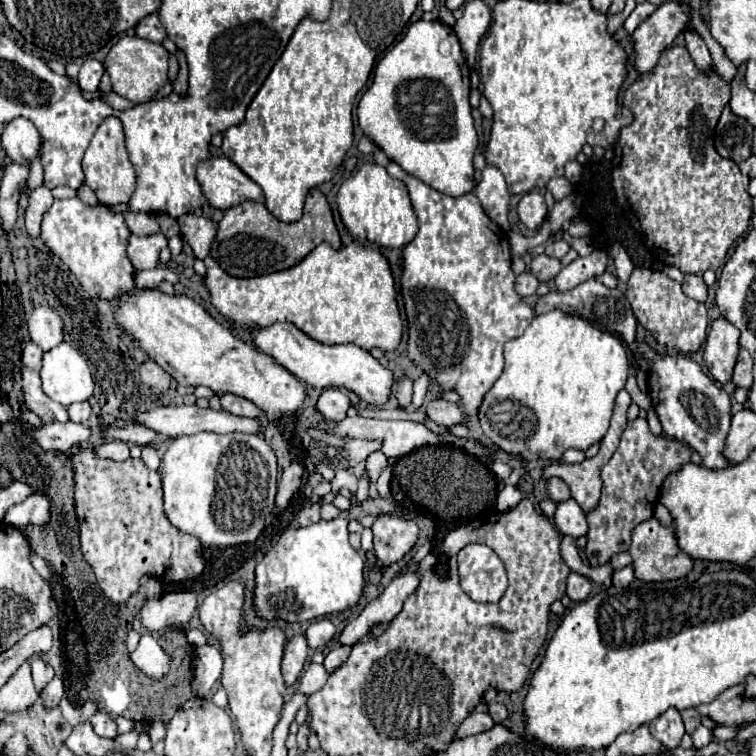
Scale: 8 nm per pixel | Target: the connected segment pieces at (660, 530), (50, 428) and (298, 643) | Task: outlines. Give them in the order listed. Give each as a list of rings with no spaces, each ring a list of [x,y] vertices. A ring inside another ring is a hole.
[[[654,517],[636,525],[636,529],[632,531],[632,547],[630,547],[630,555],[632,555],[632,567],[634,567],[634,575],[640,581],[672,581],[672,579],[682,579],[692,571],[692,559],[680,551],[678,541],[674,531],[662,527]],[[640,547],[646,547],[646,551],[642,551]]]
[[[66,421],[66,423],[50,423],[40,429],[30,427],[30,433],[40,443],[42,449],[46,449],[46,451],[58,449],[58,451],[68,453],[72,445],[88,441],[92,435],[92,429],[88,425],[78,425],[78,423]]]
[[[296,635],[292,641],[288,641],[288,647],[284,649],[284,659],[282,659],[282,675],[286,685],[294,685],[298,679],[304,661],[308,657],[308,645],[304,635]]]

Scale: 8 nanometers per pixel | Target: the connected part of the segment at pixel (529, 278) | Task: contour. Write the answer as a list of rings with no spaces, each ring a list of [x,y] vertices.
[[[524,271],[516,277],[516,293],[520,297],[528,297],[528,295],[534,295],[536,289],[538,289],[538,279],[530,273],[530,271]]]

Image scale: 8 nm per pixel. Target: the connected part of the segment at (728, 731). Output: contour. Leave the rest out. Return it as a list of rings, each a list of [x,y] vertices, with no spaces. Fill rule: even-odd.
[[[748,724],[742,725],[742,727],[726,727],[726,726],[720,725],[712,731],[712,734],[720,741],[730,741],[730,740],[733,740],[736,733],[738,733],[738,731],[740,731],[741,728],[744,728],[747,726]]]

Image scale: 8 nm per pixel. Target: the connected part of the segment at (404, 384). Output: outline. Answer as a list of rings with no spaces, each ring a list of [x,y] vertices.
[[[400,379],[400,381],[398,381],[396,399],[398,399],[398,403],[400,403],[402,409],[412,403],[412,381],[410,381],[410,379]]]

